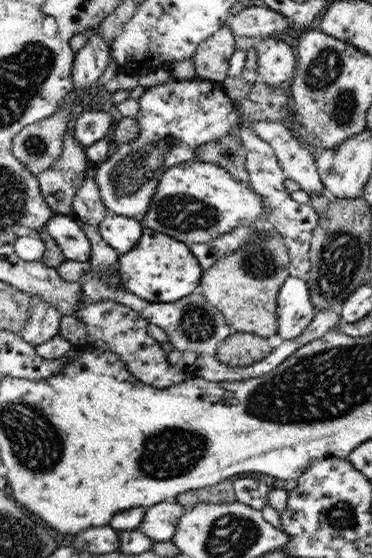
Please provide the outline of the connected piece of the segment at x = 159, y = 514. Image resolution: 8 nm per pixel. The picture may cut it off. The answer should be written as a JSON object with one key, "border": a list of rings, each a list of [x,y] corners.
{"border":[[[176,500],[159,502],[146,508],[145,517],[137,529],[155,542],[173,540],[177,535],[178,521],[186,510]]]}

